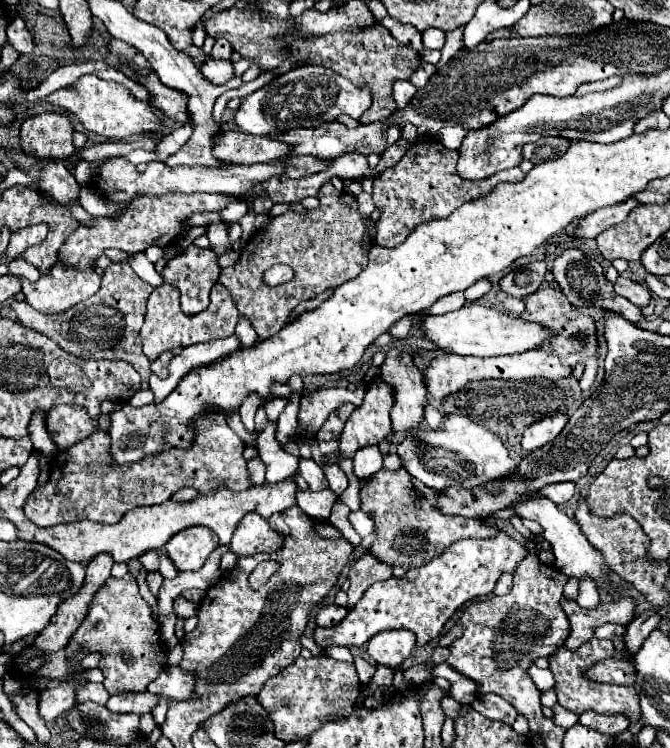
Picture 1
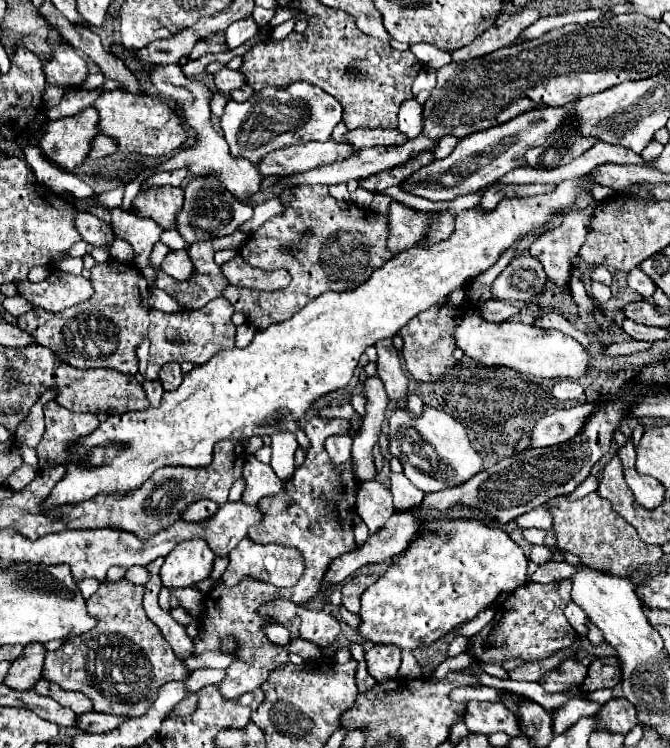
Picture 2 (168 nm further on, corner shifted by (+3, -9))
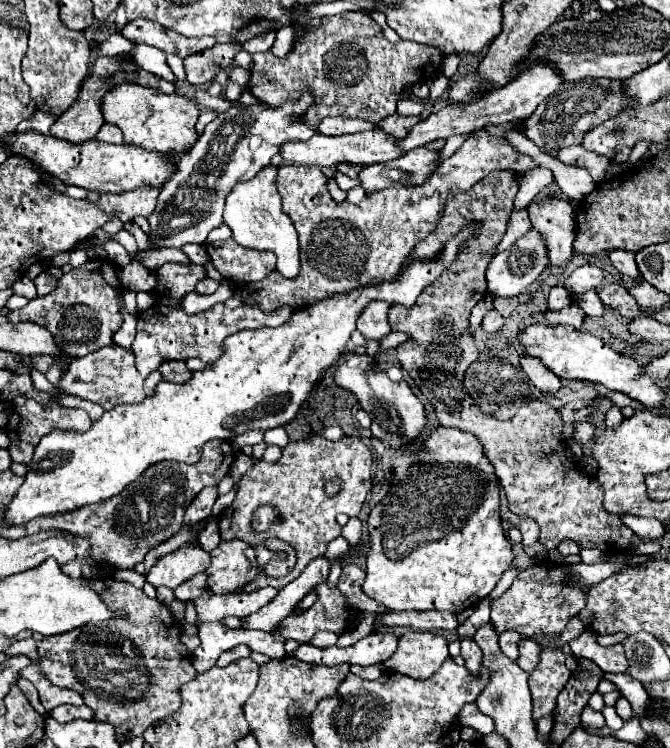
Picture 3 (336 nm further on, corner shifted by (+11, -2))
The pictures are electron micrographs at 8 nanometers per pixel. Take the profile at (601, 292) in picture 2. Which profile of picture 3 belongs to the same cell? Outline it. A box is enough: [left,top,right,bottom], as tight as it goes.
[574,290,604,316]

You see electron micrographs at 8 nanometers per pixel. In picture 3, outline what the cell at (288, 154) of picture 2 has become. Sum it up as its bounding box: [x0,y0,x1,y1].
[280,130,404,166]

